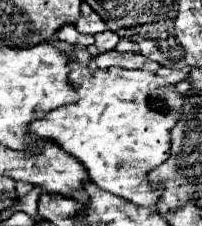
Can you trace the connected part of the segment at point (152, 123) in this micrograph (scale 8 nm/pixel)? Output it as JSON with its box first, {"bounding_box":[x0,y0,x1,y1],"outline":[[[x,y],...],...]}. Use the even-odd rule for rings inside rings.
{"bounding_box":[30,66,182,206],"outline":[[[82,66],[70,72],[70,82],[80,94],[76,104],[68,104],[50,112],[48,118],[42,118],[30,124],[30,130],[36,132],[42,140],[52,140],[66,152],[70,152],[78,162],[82,162],[96,186],[118,194],[138,206],[154,206],[164,194],[162,186],[152,186],[148,180],[150,170],[166,162],[170,156],[170,132],[182,116],[182,94],[168,82],[152,72],[138,72],[126,68],[106,68]]]}

